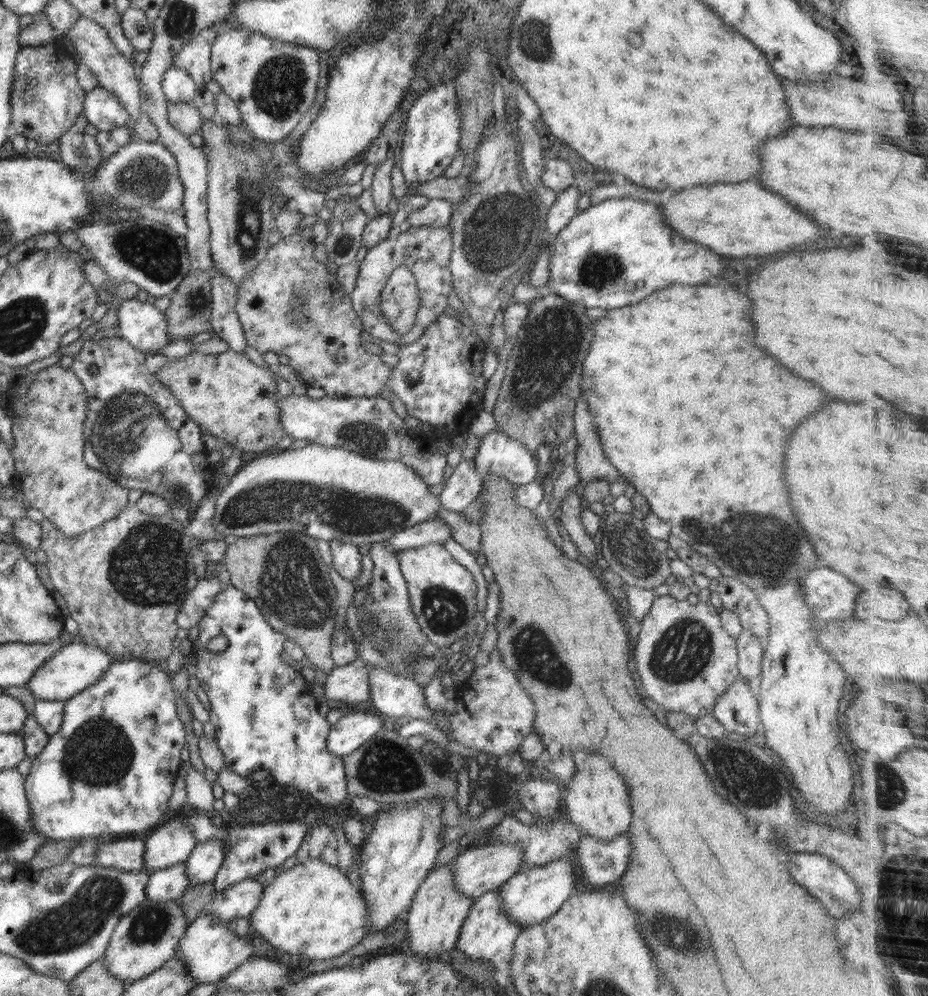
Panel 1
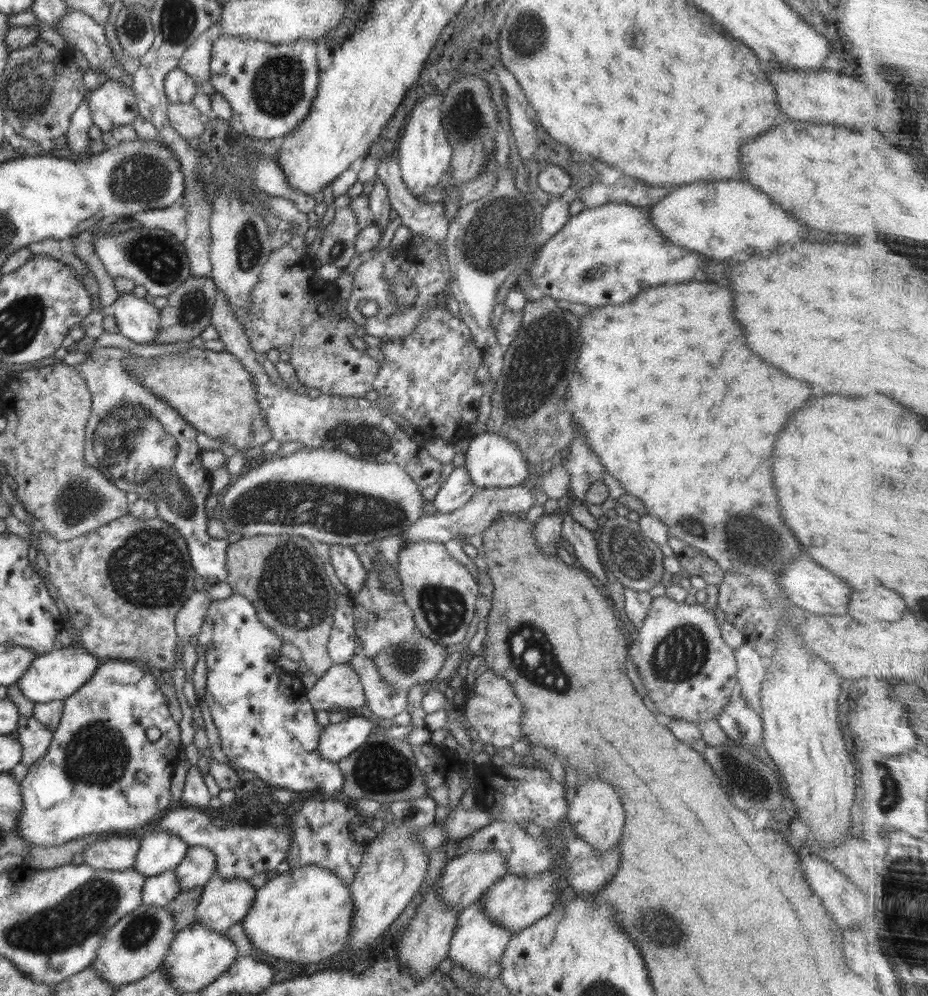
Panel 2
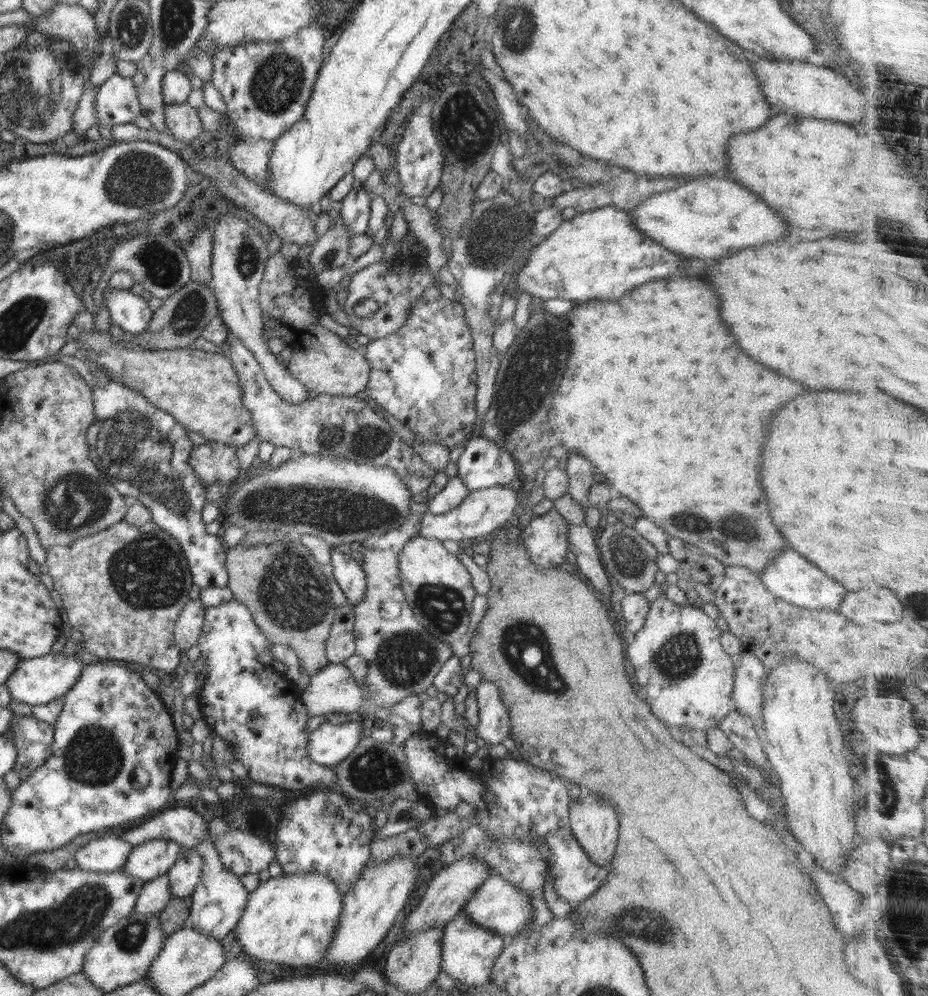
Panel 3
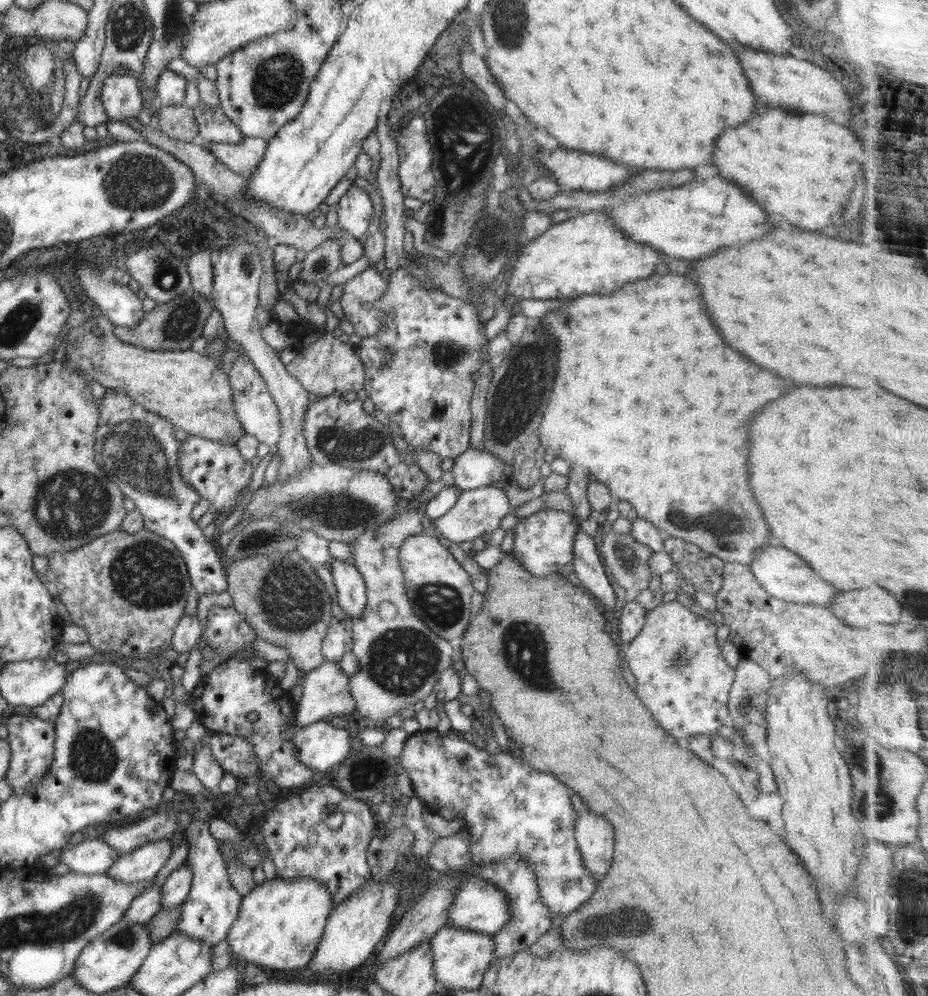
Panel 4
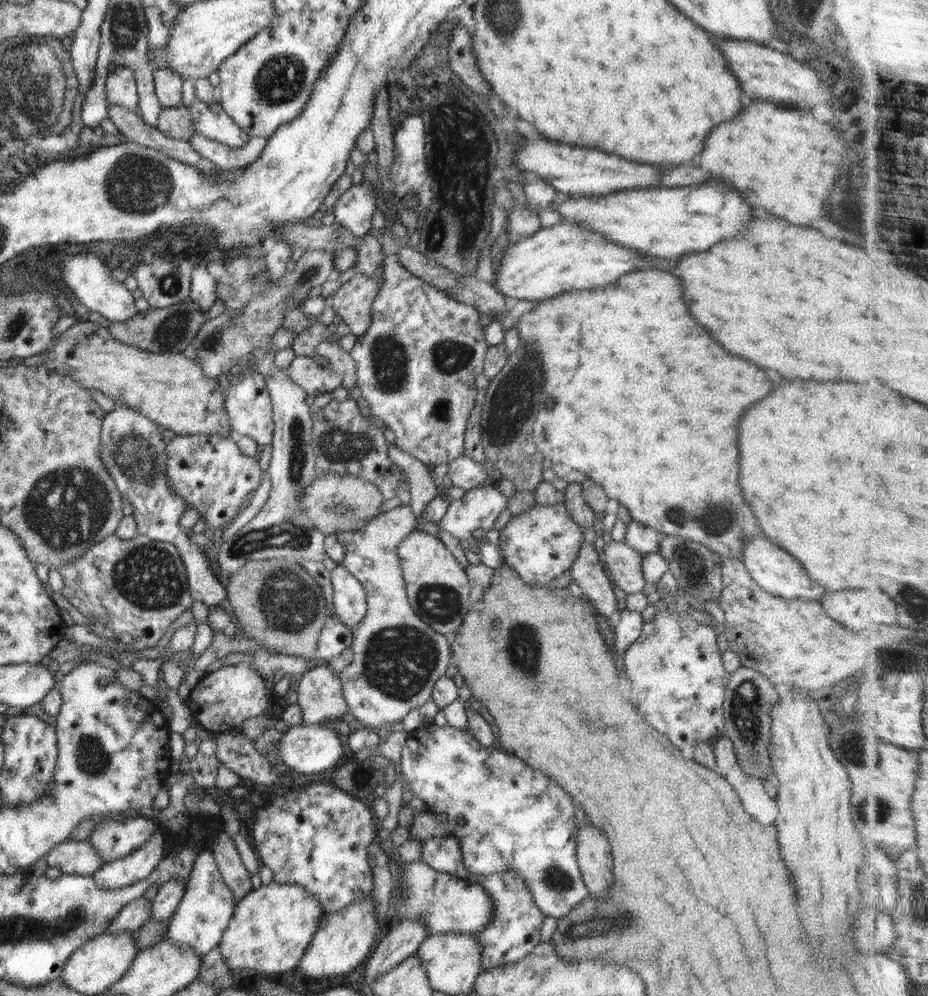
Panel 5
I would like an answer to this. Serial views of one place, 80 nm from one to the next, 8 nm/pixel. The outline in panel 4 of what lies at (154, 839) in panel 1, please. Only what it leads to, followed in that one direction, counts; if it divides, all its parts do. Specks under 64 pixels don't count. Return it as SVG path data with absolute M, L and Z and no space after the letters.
M162 839L148 842L118 857L105 874L122 883L151 882L170 859L174 840Z

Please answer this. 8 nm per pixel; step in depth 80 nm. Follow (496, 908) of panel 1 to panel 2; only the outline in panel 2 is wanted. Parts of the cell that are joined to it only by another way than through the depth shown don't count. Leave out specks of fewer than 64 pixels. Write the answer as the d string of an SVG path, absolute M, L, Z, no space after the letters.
M478 900L459 912L458 922L456 922L454 936L452 936L447 954L452 959L453 965L460 964L474 977L479 976L482 980L493 979L499 975L503 952L512 938L512 933L487 918L483 909L484 901Z

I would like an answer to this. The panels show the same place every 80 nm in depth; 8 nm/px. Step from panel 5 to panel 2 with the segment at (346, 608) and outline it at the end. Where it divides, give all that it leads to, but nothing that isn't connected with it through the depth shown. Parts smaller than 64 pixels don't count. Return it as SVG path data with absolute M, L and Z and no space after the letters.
M329 545L329 563L332 564L340 582L348 588L350 598L361 590L367 577L367 570L362 566L358 556L353 547Z

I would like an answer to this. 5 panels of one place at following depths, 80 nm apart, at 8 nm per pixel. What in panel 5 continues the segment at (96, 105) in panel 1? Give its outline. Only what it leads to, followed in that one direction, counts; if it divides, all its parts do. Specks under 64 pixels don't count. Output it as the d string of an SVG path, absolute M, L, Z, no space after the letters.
M116 65L105 82L105 96L108 105L118 105L135 112L138 95L133 72L127 67Z

